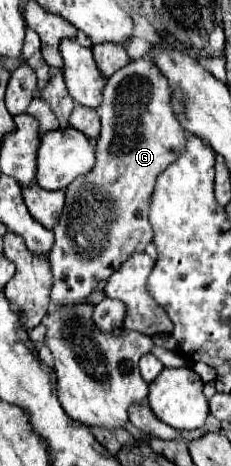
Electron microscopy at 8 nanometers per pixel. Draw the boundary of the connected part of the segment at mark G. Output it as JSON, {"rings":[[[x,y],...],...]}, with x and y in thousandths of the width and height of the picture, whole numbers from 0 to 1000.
{"rings":[[[654,120],[567,129],[550,142],[506,150],[463,167],[446,197],[446,223],[429,232],[437,249],[437,292],[411,309],[411,352],[403,365],[333,386],[316,386],[281,408],[273,459],[229,489],[229,536],[212,541],[212,562],[229,575],[229,622],[221,648],[359,648],[420,618],[429,601],[463,601],[567,545],[619,541],[662,515],[662,489],[645,481],[636,455],[654,442],[654,421],[671,408],[680,378],[766,343],[801,322],[801,279],[749,240],[740,193],[723,167],[671,142]]]}

